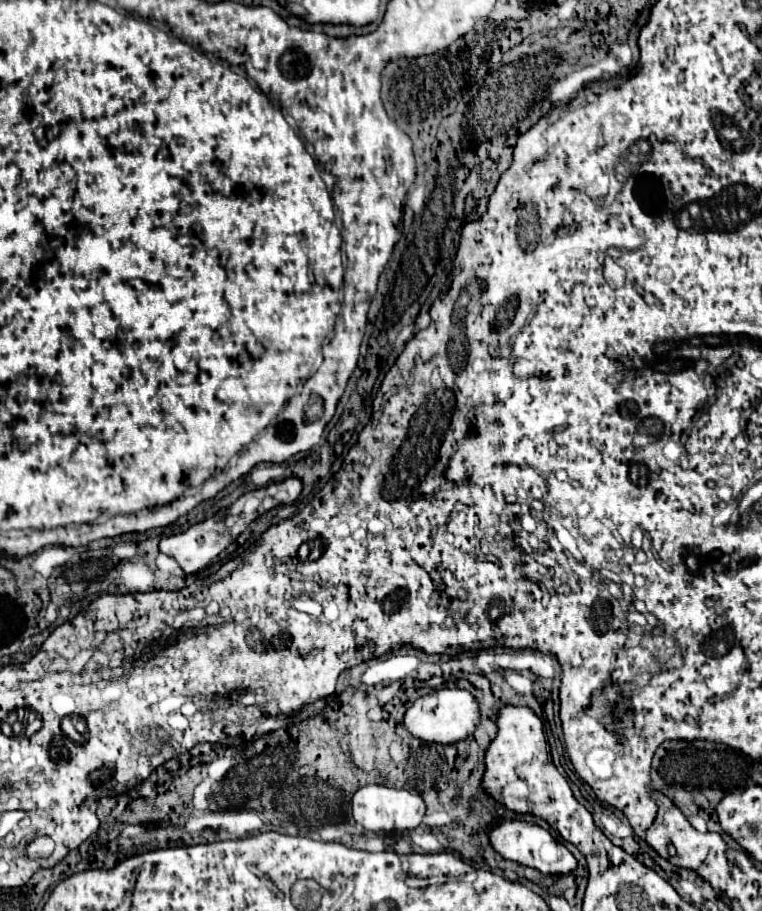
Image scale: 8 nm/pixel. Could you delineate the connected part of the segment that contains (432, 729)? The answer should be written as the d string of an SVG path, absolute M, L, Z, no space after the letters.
M437 690L431 692L429 696L423 696L423 700L415 700L407 712L423 712L423 720L427 722L427 730L423 734L425 742L439 742L439 744L453 744L457 740L467 738L469 734L473 734L475 724L479 720L479 712L477 712L477 704L473 700L473 696L467 690Z

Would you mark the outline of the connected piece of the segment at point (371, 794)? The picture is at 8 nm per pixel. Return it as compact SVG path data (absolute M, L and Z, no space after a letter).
M367 784L361 786L351 800L353 806L353 818L357 824L361 824L367 830L411 830L423 821L423 800L417 794L411 794L407 790L395 790L381 784Z

